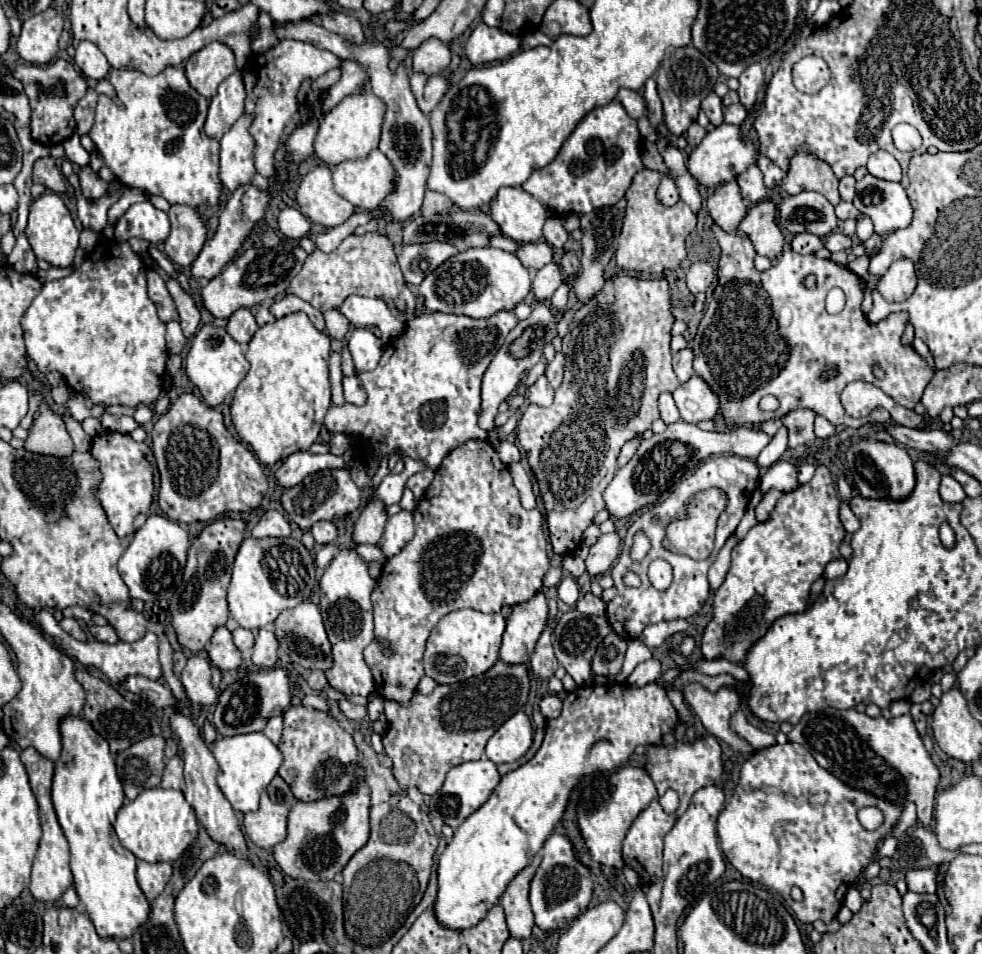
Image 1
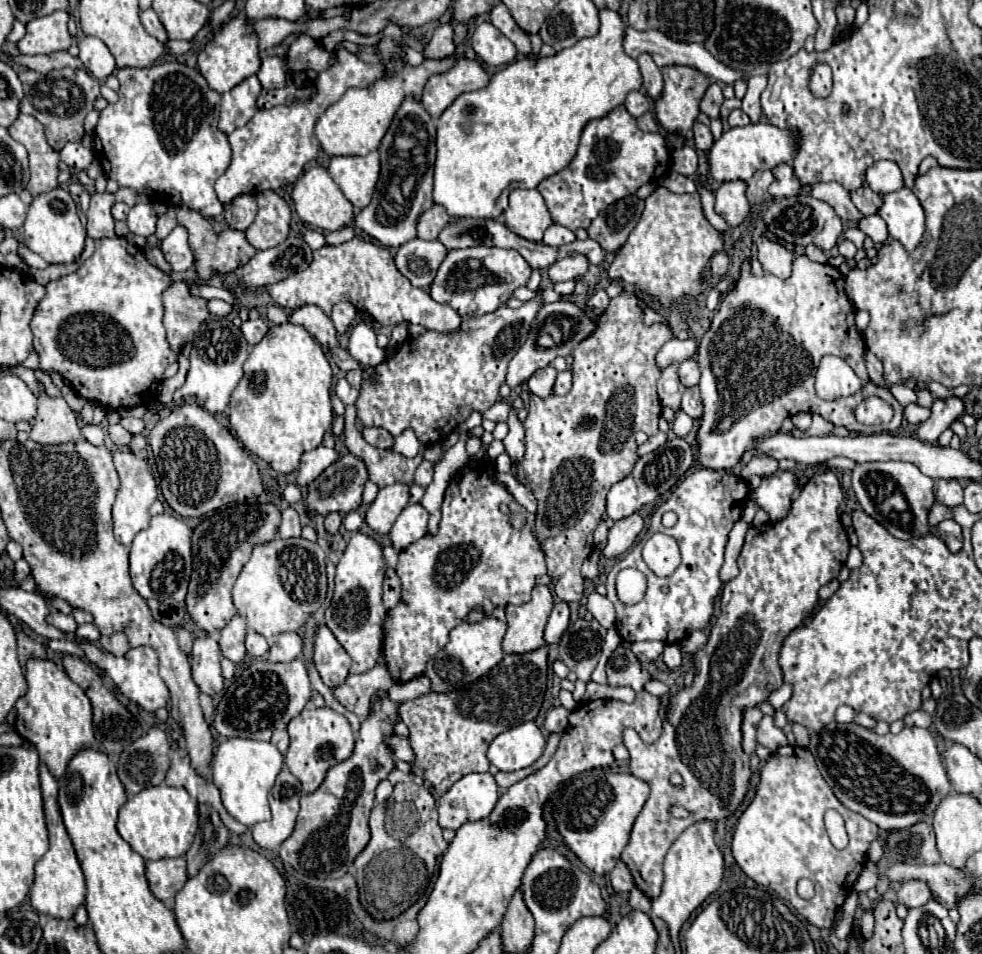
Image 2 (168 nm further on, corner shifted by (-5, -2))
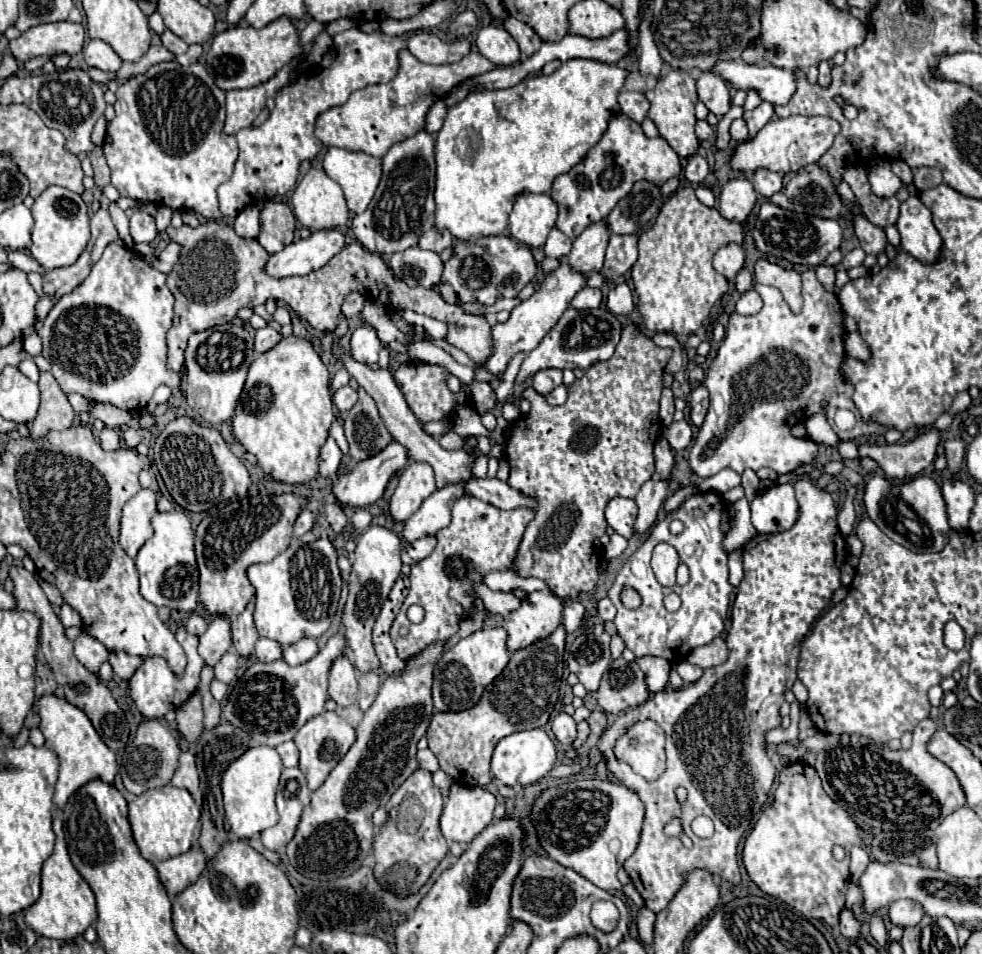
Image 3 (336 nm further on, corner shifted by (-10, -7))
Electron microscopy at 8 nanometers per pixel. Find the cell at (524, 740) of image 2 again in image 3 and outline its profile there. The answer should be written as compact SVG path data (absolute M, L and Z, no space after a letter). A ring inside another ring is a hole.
M530 729L512 733L498 741L492 755L492 775L504 785L530 785L538 783L556 763L556 747L544 729Z

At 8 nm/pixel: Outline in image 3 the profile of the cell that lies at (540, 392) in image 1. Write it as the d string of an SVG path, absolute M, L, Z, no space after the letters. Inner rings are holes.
M544 369L532 377L532 387L540 395L552 393L552 389L556 389L560 383L562 383L562 371L560 369Z

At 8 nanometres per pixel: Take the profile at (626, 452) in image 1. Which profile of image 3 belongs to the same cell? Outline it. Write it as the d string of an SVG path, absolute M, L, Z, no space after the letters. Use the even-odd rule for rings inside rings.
M684 419L674 421L666 431L666 439L668 439L670 449L686 449L692 441L692 429Z

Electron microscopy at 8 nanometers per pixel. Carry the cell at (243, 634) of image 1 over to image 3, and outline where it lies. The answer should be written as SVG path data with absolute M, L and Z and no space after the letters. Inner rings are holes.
M260 637L260 639L256 641L254 655L256 655L256 659L262 661L262 663L272 663L272 661L276 661L276 659L282 657L282 649L280 649L280 645L278 645L276 641Z

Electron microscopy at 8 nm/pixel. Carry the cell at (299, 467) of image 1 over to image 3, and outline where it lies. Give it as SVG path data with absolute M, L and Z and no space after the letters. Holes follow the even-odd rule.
M328 437L328 441L322 445L320 449L320 459L318 459L318 473L322 477L336 477L336 471L340 467L342 461L342 451L338 449L338 445L334 443L332 437Z

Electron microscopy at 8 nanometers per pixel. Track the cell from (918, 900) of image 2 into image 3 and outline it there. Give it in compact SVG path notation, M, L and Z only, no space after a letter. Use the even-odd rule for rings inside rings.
M894 901L890 905L890 921L894 925L902 925L902 927L910 927L910 925L918 925L920 919L924 917L924 909L920 909L920 905L916 905L916 901Z

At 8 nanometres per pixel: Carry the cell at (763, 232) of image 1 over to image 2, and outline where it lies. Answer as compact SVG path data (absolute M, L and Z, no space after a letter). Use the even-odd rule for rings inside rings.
M757 240L757 260L761 262L765 274L773 274L781 280L787 280L791 276L791 264L793 264L793 254L783 248L777 242L769 240Z

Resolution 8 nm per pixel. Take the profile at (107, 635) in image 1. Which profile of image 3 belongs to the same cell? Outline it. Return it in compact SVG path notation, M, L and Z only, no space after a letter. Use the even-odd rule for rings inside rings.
M116 651L116 653L110 653L110 665L114 669L114 673L122 679L130 679L132 673L142 665L142 657L132 657L124 651Z

